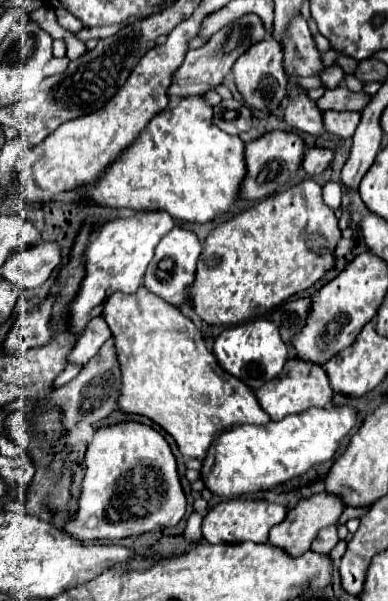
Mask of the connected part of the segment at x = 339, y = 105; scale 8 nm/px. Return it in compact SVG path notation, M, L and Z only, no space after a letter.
M340 84L334 90L326 90L324 96L316 102L320 112L328 112L328 110L356 110L360 112L366 104L370 102L370 96L366 96L364 92L350 92L346 88L346 84Z

